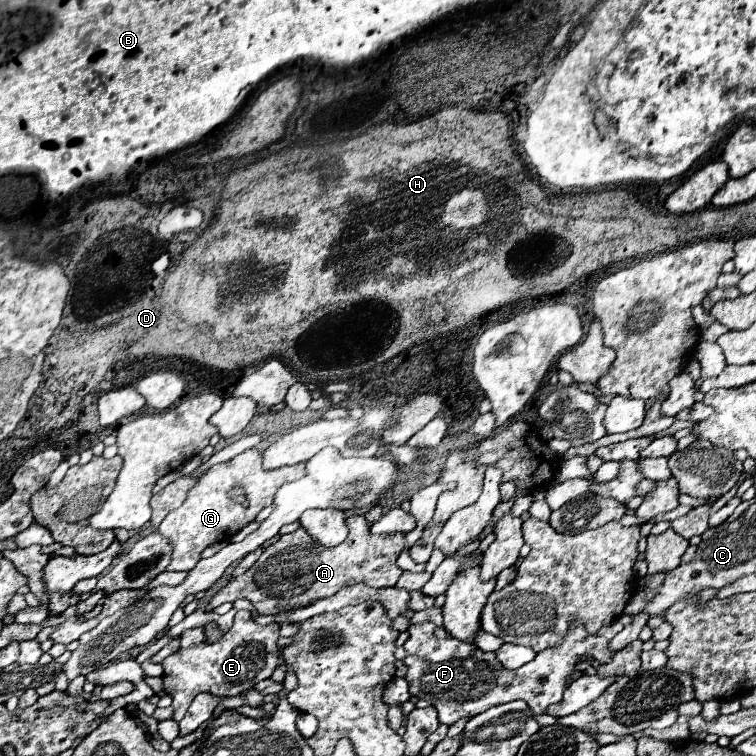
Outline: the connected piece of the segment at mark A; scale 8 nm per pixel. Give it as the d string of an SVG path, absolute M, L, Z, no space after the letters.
M349 515L347 527L347 539L333 549L323 547L303 527L299 527L295 533L279 537L279 541L269 545L245 575L231 579L209 601L207 611L213 611L221 603L233 603L235 599L243 597L249 599L261 615L275 615L281 607L309 605L315 599L331 597L339 589L355 583L365 583L369 587L395 587L403 573L397 567L397 557L405 547L405 535L371 535L367 521L361 515Z

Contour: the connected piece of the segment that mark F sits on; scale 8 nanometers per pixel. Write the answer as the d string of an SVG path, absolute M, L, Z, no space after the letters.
M433 623L411 625L409 639L403 645L407 651L403 663L407 665L405 679L409 683L409 693L417 695L419 699L429 697L429 703L439 713L439 721L445 725L453 725L461 717L473 717L489 707L515 699L523 699L535 715L545 713L549 705L561 701L563 691L569 685L569 677L577 665L577 657L593 655L593 659L599 663L611 661L609 643L603 637L589 635L583 625L573 627L561 645L537 653L531 663L515 671L501 669L495 653L485 653L477 645L453 641L453 637L439 639L435 637L433 629Z

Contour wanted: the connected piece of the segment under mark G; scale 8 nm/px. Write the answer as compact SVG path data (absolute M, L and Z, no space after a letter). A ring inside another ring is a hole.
M247 449L227 463L213 465L189 491L185 503L171 511L159 525L159 531L173 541L173 559L171 565L167 565L167 571L191 571L201 559L205 547L223 541L223 537L233 537L247 523L255 521L263 507L272 504L276 491L283 483L300 479L304 475L305 465L299 464L265 471L261 467L261 453L257 449ZM233 485L241 485L245 489L249 499L247 507L237 505L229 497L229 489L233 489Z

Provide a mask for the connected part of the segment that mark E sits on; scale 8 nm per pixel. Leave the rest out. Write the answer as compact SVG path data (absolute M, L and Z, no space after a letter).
M237 611L235 623L227 635L215 643L207 643L203 637L203 627L187 629L181 633L181 649L169 655L163 661L163 685L165 693L173 697L173 721L181 721L187 707L191 705L197 693L213 693L219 697L239 695L247 689L253 689L255 683L269 679L271 673L279 667L281 649L275 645L279 637L279 625L269 623L265 627L257 625L251 619L249 611Z

